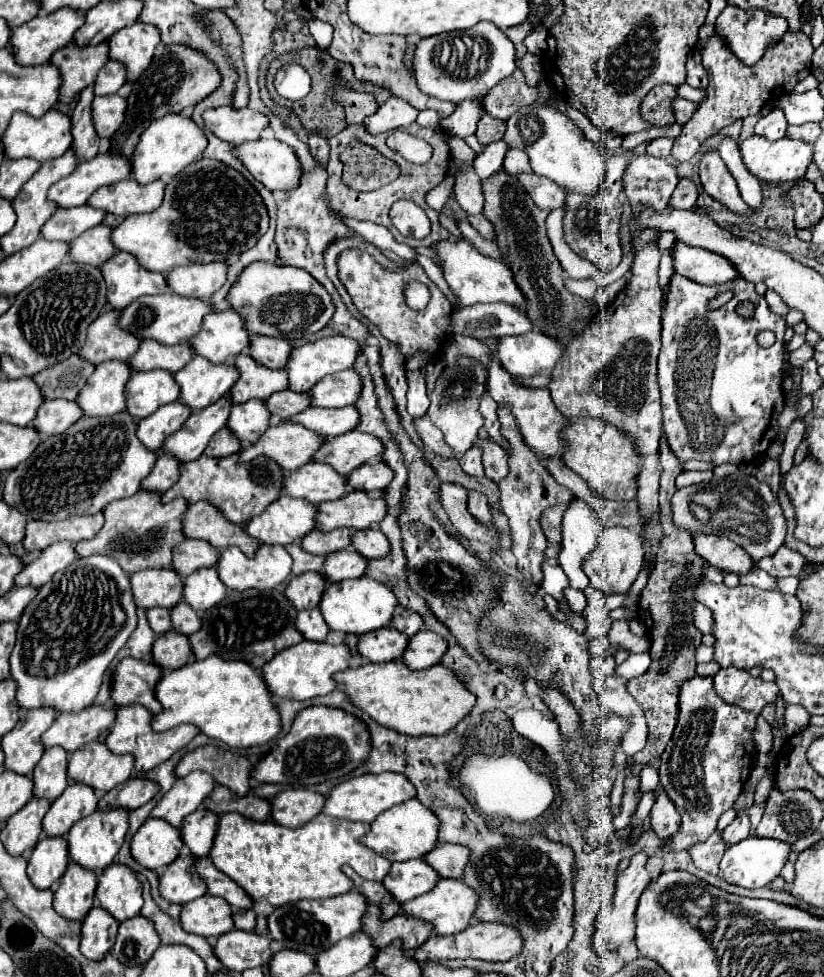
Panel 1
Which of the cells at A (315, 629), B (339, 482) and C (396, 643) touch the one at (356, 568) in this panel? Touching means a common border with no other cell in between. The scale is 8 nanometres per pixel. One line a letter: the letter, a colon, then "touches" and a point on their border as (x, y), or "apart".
A: apart
B: apart
C: apart

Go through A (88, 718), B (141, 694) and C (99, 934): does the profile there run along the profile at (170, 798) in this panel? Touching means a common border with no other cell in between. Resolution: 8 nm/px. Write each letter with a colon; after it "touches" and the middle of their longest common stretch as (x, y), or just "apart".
A: apart
B: apart
C: apart

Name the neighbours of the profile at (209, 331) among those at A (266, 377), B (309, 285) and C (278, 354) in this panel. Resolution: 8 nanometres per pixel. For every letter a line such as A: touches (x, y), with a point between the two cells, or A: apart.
A: touches (238, 354)
B: touches (242, 319)
C: touches (248, 342)

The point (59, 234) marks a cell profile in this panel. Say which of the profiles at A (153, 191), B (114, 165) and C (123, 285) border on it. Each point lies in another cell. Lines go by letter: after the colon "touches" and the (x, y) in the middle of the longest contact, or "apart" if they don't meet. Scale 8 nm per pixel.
A: touches (94, 208)
B: touches (71, 207)
C: apart

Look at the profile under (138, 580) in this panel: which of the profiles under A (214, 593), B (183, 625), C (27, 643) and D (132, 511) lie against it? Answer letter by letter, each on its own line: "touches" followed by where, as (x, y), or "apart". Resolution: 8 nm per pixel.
A: touches (182, 588)
B: touches (175, 604)
C: touches (131, 591)
D: touches (149, 568)

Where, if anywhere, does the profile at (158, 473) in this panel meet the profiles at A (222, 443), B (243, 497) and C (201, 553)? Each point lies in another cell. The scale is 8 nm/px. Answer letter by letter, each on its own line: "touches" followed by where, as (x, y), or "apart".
A: apart
B: touches (175, 481)
C: apart

